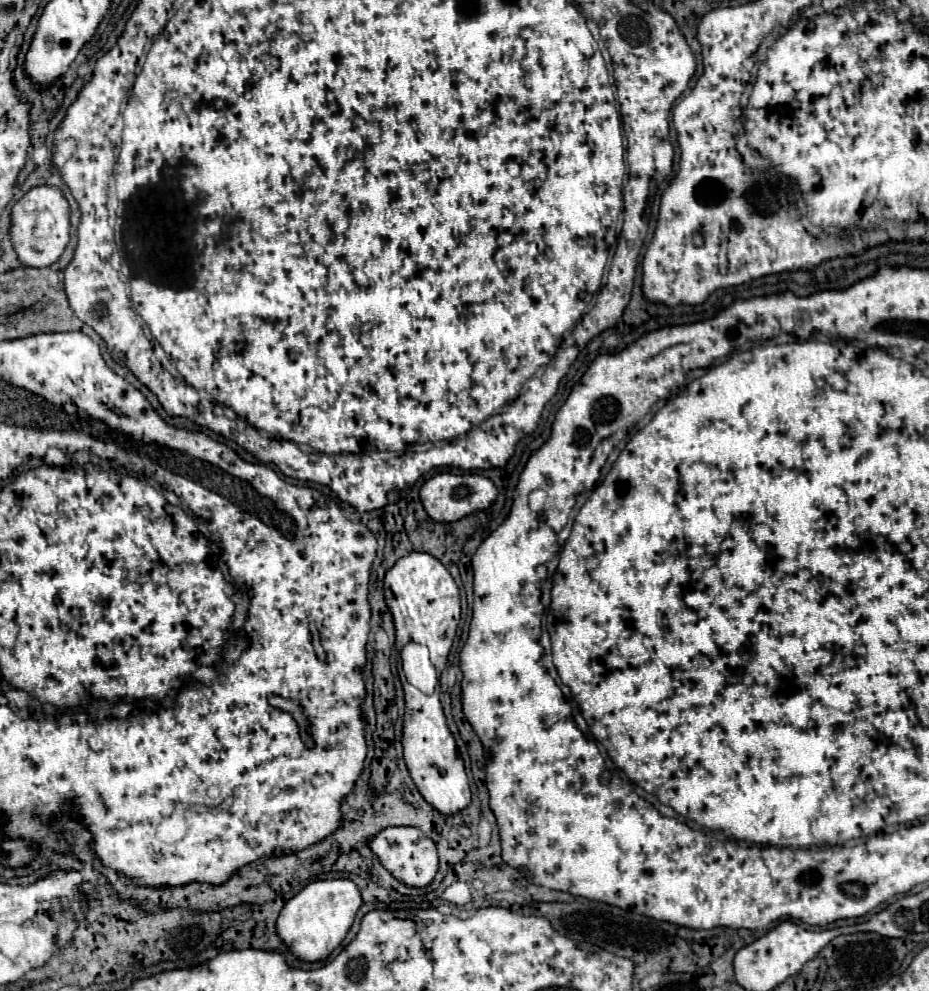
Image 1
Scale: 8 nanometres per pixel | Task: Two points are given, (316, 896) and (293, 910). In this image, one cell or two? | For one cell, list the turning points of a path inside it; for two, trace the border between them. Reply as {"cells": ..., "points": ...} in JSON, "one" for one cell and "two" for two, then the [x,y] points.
{"cells":"one","points":[[294,908]]}

